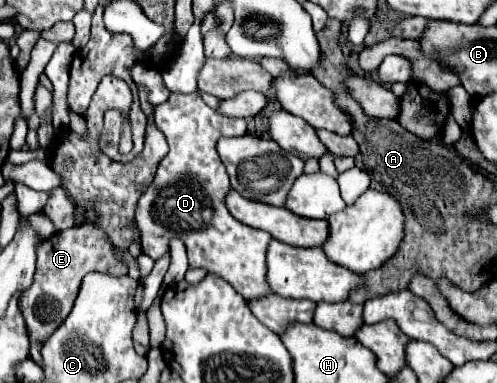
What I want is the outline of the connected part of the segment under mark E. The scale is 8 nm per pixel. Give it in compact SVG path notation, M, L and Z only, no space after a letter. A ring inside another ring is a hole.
M81 224L71 230L53 234L39 246L35 284L23 292L19 302L31 342L33 340L43 342L43 338L47 338L55 330L55 326L59 326L69 316L81 280L89 272L107 272L111 276L127 274L127 264L115 254L111 240L101 228L91 224Z

